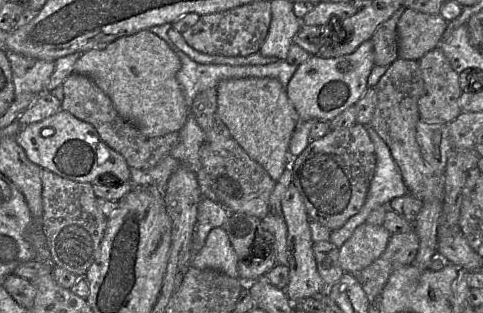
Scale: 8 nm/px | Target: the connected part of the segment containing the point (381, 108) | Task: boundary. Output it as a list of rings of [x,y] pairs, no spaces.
[[[397,58],[373,88],[376,107],[369,125],[389,147],[408,193],[424,201],[433,196],[434,172],[424,161],[416,141],[416,126],[420,120],[418,100],[424,89],[418,61]]]

